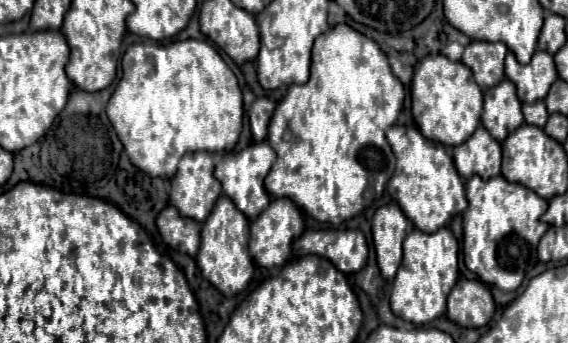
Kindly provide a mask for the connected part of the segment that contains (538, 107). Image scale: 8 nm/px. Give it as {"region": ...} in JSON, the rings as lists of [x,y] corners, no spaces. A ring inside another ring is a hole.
{"region":[[[536,101],[536,103],[530,103],[530,105],[522,105],[522,113],[524,113],[524,119],[526,123],[530,125],[538,125],[538,127],[544,127],[546,125],[546,119],[548,119],[548,109],[544,105],[544,101]]]}

